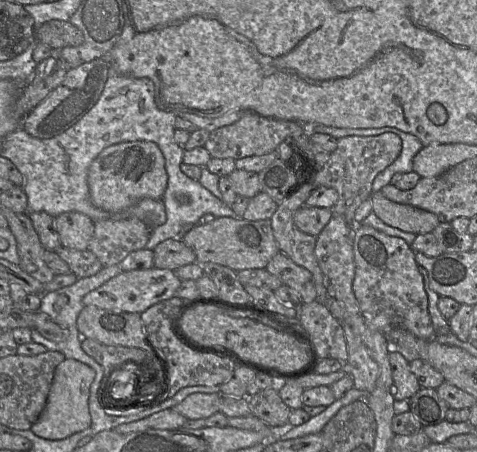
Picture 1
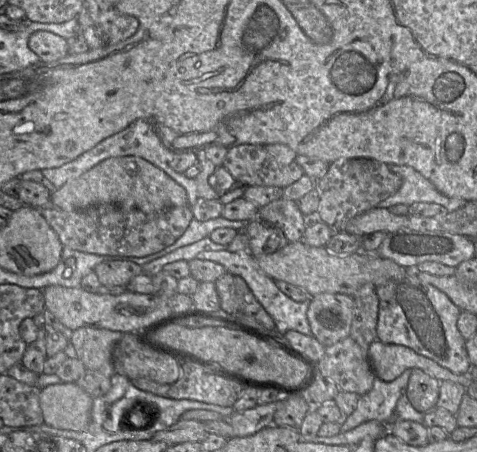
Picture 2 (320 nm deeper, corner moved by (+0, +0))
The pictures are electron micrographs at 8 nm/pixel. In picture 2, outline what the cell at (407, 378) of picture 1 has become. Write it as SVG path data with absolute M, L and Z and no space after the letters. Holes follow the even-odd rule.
M413 368L405 391L412 406L426 413L437 407L440 381L419 368Z

